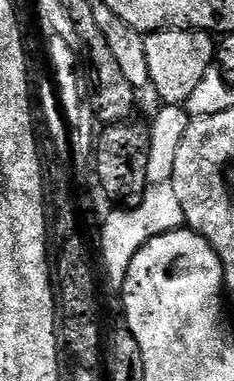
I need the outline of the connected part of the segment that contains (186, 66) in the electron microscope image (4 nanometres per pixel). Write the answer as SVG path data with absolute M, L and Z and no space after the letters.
M159 29L146 37L144 55L148 55L148 75L153 92L158 92L159 102L185 106L188 95L192 95L200 79L215 64L216 41L202 29Z

